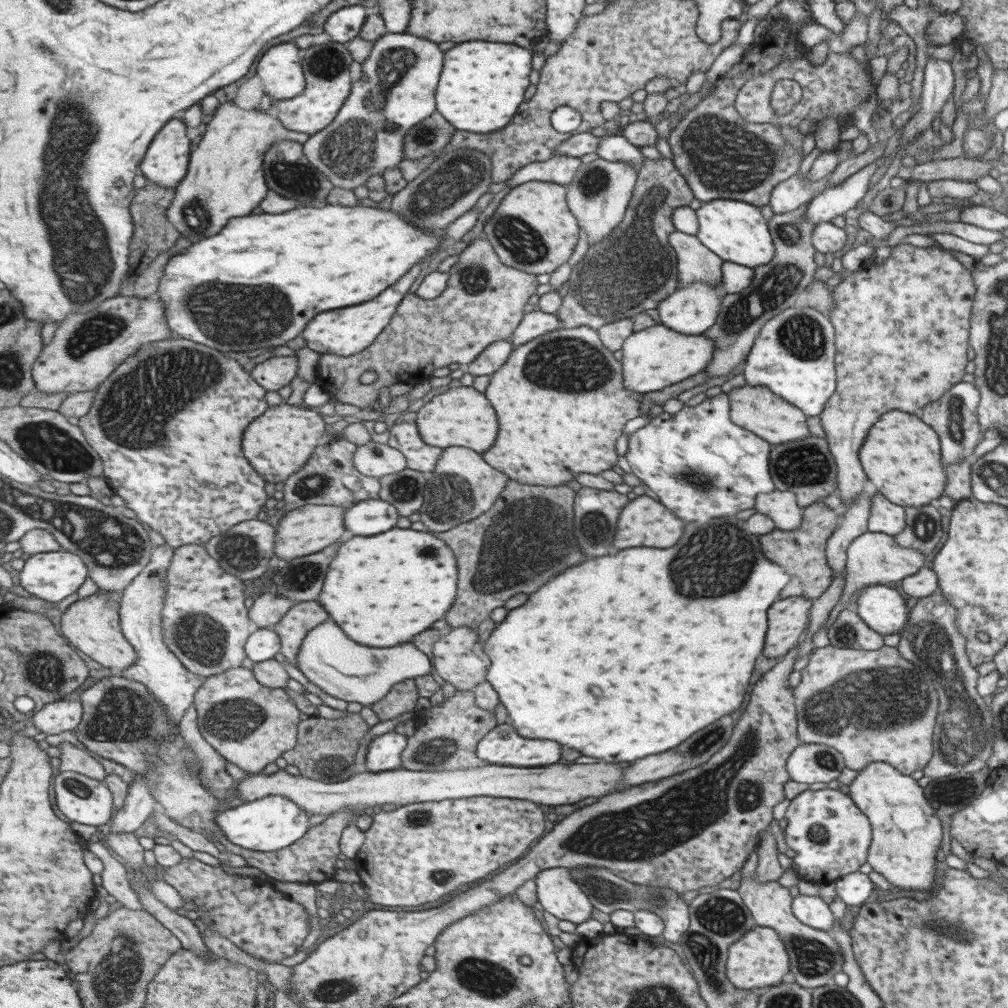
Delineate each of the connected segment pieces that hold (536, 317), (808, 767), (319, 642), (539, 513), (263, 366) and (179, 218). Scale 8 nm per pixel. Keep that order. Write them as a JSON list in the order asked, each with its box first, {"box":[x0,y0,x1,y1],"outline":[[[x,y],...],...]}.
[{"box":[508,309,563,347],"outline":[[[539,309],[530,310],[529,314],[520,320],[520,326],[516,327],[512,334],[508,336],[508,341],[517,347],[528,340],[559,328],[563,328],[563,324],[556,314],[547,314]]]},{"box":[787,743,843,782],"outline":[[[800,743],[788,756],[787,771],[793,782],[831,782],[843,770],[841,753],[824,744]]]},{"box":[298,622,432,707],"outline":[[[325,622],[309,632],[298,659],[299,670],[323,692],[365,707],[380,702],[397,683],[427,675],[432,663],[413,644],[399,644],[393,648],[361,646],[353,642],[335,622]]]},{"box":[434,480,581,632],"outline":[[[509,480],[509,486],[487,514],[462,523],[457,529],[434,532],[453,550],[461,568],[457,604],[449,608],[446,632],[458,626],[476,628],[493,609],[514,594],[531,594],[549,578],[581,560],[573,537],[573,490],[567,486],[529,486]]]},{"box":[251,356,299,391],"outline":[[[293,356],[271,357],[251,370],[256,381],[268,391],[281,390],[293,382],[299,372],[298,358]]]},{"box":[167,101,310,243],"outline":[[[227,101],[219,105],[211,120],[206,124],[205,131],[194,151],[191,151],[187,176],[175,187],[175,196],[171,206],[167,208],[167,218],[191,243],[199,242],[209,236],[219,234],[225,224],[229,224],[235,216],[249,216],[269,194],[268,180],[265,176],[264,164],[266,152],[272,144],[282,140],[295,140],[305,144],[310,139],[309,134],[289,130],[281,119],[273,118],[271,114],[261,109],[244,109],[235,101]]]}]

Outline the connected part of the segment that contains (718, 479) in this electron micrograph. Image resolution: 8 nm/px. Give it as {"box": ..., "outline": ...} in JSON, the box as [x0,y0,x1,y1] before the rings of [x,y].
{"box":[624,393,773,522],"outline":[[[719,393],[706,397],[697,406],[683,404],[677,413],[671,415],[662,411],[628,436],[624,458],[632,474],[657,496],[657,500],[661,500],[661,504],[665,504],[665,508],[673,508],[673,512],[677,512],[677,516],[685,522],[707,522],[709,518],[733,516],[739,510],[753,508],[757,494],[767,494],[773,490],[767,474],[769,444],[731,423],[728,406],[726,393]]]}

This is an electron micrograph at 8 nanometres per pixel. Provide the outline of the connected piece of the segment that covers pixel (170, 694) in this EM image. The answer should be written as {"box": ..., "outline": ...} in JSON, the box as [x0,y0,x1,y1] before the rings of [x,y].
{"box":[120,545,206,726],"outline":[[[169,545],[155,547],[151,554],[151,563],[123,591],[120,602],[120,617],[124,635],[137,649],[138,659],[133,668],[123,671],[123,676],[129,680],[145,684],[146,687],[161,701],[167,709],[172,722],[179,726],[187,710],[194,704],[197,691],[203,686],[206,677],[192,673],[181,659],[169,648],[164,639],[162,623],[164,598],[168,593],[169,567],[173,563],[176,549]]]}

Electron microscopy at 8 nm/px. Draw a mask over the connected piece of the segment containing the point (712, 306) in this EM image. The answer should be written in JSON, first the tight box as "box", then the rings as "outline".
{"box":[655,282,722,334],"outline":[[[692,282],[677,287],[655,309],[661,325],[681,334],[702,334],[715,322],[722,296],[720,285]]]}

